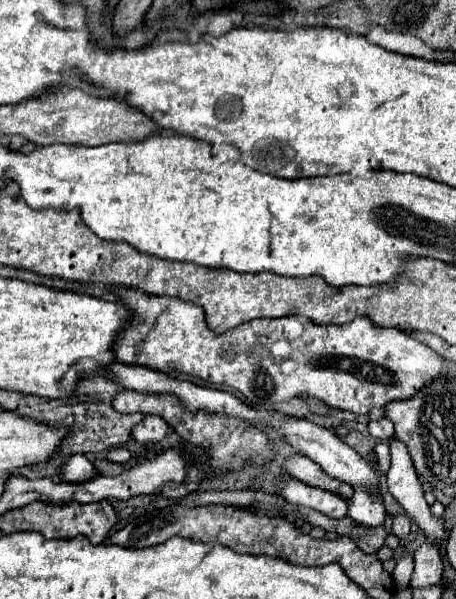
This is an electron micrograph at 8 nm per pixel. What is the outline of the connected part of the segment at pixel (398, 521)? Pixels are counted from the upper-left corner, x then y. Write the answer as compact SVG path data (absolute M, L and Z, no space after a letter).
M395 515L395 517L393 517L393 533L399 537L401 547L405 547L407 537L409 537L409 533L411 533L411 523L409 523L409 519L403 517L403 515Z

